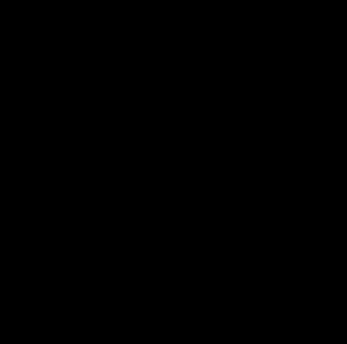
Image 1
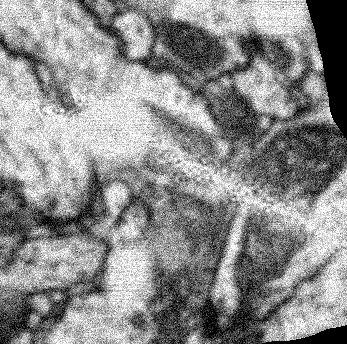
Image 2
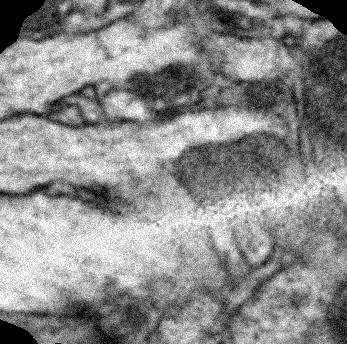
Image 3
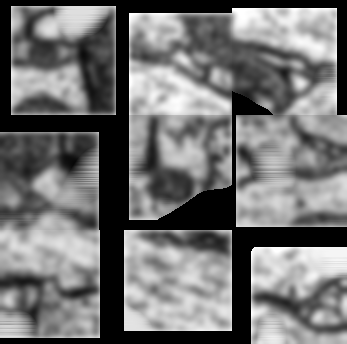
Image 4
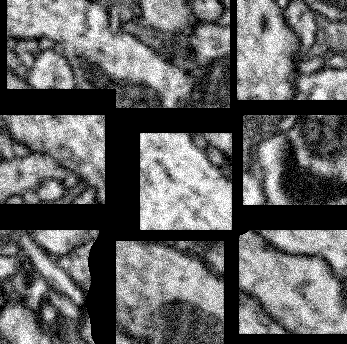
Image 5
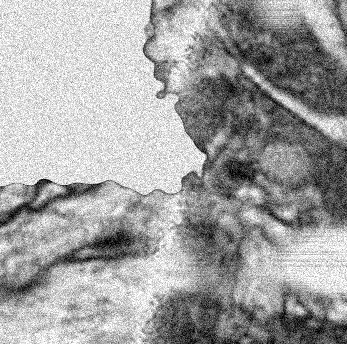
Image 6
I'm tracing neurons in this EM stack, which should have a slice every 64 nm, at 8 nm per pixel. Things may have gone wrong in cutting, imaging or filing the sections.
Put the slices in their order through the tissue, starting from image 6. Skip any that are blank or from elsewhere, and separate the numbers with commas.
6, 2, 3, 5, 4

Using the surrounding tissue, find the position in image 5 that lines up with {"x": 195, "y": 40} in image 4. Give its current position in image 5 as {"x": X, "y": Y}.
{"x": 167, "y": 334}

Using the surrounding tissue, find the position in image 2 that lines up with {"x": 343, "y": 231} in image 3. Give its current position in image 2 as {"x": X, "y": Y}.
{"x": 206, "y": 273}

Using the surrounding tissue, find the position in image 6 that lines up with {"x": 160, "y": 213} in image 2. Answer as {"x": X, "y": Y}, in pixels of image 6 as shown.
{"x": 242, "y": 163}

